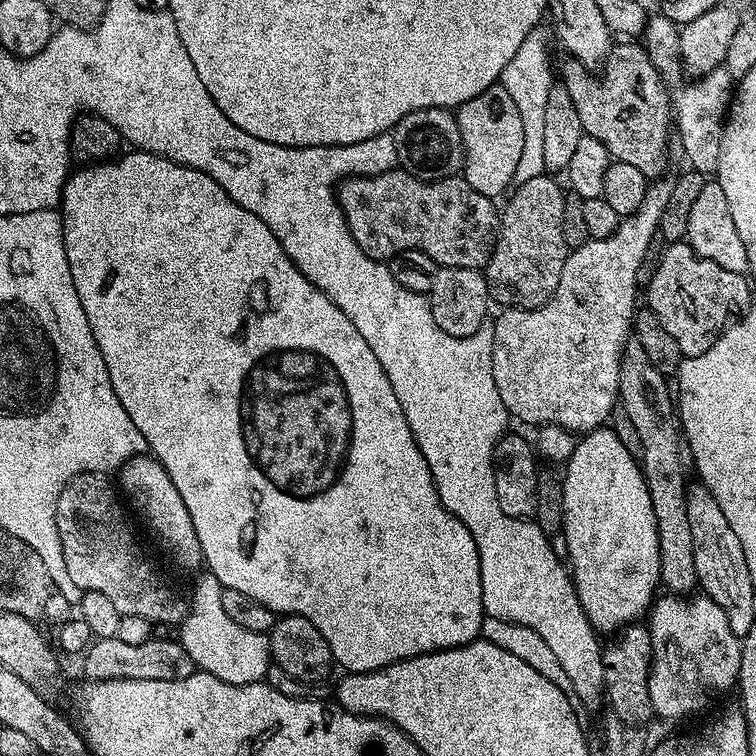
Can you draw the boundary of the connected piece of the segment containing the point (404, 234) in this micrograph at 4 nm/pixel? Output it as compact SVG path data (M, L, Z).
M397 166L390 169L389 172L383 172L377 176L350 176L343 181L338 188L338 199L340 208L344 211L344 221L348 223L350 234L361 250L370 258L375 260L389 261L394 254L398 254L402 250L422 250L422 254L430 254L430 258L434 258L434 262L441 268L449 268L450 266L466 266L467 268L483 269L487 265L492 251L496 245L496 239L500 236L500 212L495 208L493 197L486 194L478 194L478 190L474 190L474 186L470 186L470 182L464 180L463 175L447 176L441 180L419 180L414 174L405 172L403 168Z

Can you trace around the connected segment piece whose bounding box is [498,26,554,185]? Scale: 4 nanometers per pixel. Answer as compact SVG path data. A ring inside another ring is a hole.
M538 26L526 34L522 46L514 53L514 58L506 62L506 70L502 70L498 84L514 98L514 106L518 106L518 115L522 118L522 158L518 161L518 170L514 170L513 185L530 182L530 178L545 175L546 158L542 145L544 145L544 132L546 123L546 102L554 83L554 64L552 56L548 53L548 43L553 43L554 32L551 27Z

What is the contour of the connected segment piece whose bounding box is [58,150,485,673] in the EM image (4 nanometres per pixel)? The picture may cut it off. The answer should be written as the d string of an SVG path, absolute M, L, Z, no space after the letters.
M128 150L119 158L111 162L92 162L87 166L80 166L80 169L73 171L64 184L64 192L60 196L58 211L60 220L64 224L64 249L66 250L66 262L70 262L70 274L74 278L74 290L78 290L78 298L82 302L82 310L86 310L86 322L90 322L90 330L94 334L94 342L98 342L98 350L102 350L102 358L106 362L106 370L110 370L110 386L114 386L114 394L118 394L118 402L122 402L122 410L130 414L130 422L138 426L138 431L142 433L142 438L146 438L148 452L156 457L156 460L174 478L174 486L178 486L178 494L182 494L182 502L186 502L186 510L190 510L190 518L194 521L194 534L198 534L198 542L202 546L204 564L207 571L218 578L218 582L223 588L238 590L246 594L249 598L254 598L257 602L262 602L269 610L277 614L287 614L289 616L301 616L314 626L326 638L326 642L332 651L332 659L337 665L344 667L345 673L349 672L377 672L379 668L388 668L394 662L409 660L415 656L421 656L427 652L441 652L447 648L457 648L463 644L477 639L480 636L480 627L484 621L484 607L482 606L482 574L480 573L480 559L478 558L478 546L466 530L466 526L457 516L450 514L446 506L438 498L438 490L434 486L434 478L430 474L430 466L426 466L426 458L422 458L422 450L414 442L414 434L410 430L410 422L406 422L406 414L402 414L402 406L398 406L398 397L394 394L394 386L390 386L390 378L386 378L386 370L382 370L382 362L374 358L374 350L358 334L358 329L354 327L354 322L346 318L318 286L314 286L294 266L294 262L282 250L278 238L250 210L238 206L206 174L197 168L187 168L185 164L179 164L173 160L167 160L164 156L159 156L153 152L142 152L139 150Z

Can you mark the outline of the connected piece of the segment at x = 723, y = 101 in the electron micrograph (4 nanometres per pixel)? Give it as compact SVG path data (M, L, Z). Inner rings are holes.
M721 66L710 70L705 76L687 81L680 89L671 93L676 128L680 130L680 144L684 147L684 156L695 171L705 174L715 173L718 166L718 154L722 146L724 121L734 95L734 77L727 68Z

